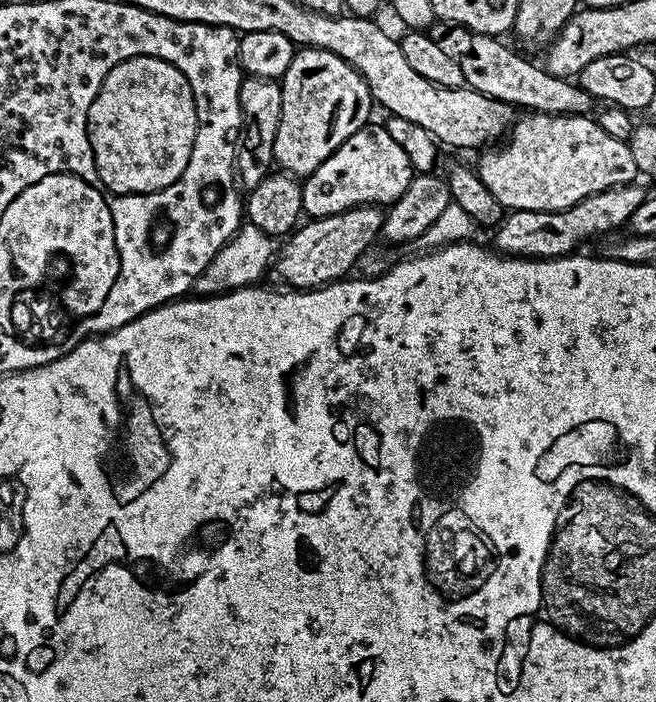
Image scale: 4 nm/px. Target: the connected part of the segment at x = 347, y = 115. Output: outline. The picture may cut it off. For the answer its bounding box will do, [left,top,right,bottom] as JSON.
[274,47,374,178]

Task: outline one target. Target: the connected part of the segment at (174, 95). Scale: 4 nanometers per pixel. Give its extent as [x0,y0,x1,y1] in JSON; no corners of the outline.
[90,52,200,190]

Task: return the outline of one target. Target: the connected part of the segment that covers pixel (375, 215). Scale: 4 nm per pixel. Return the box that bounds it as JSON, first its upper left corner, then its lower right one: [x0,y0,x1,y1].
[270,204,384,290]

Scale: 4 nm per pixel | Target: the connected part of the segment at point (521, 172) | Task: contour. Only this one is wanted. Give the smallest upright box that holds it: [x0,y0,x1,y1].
[478,112,637,212]

